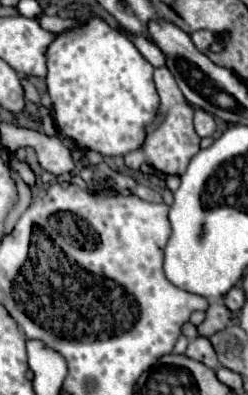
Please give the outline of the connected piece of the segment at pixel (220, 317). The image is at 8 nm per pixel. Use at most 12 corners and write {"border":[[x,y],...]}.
{"border":[[211,303],[205,321],[197,327],[201,337],[211,337],[231,323],[223,303]]}

